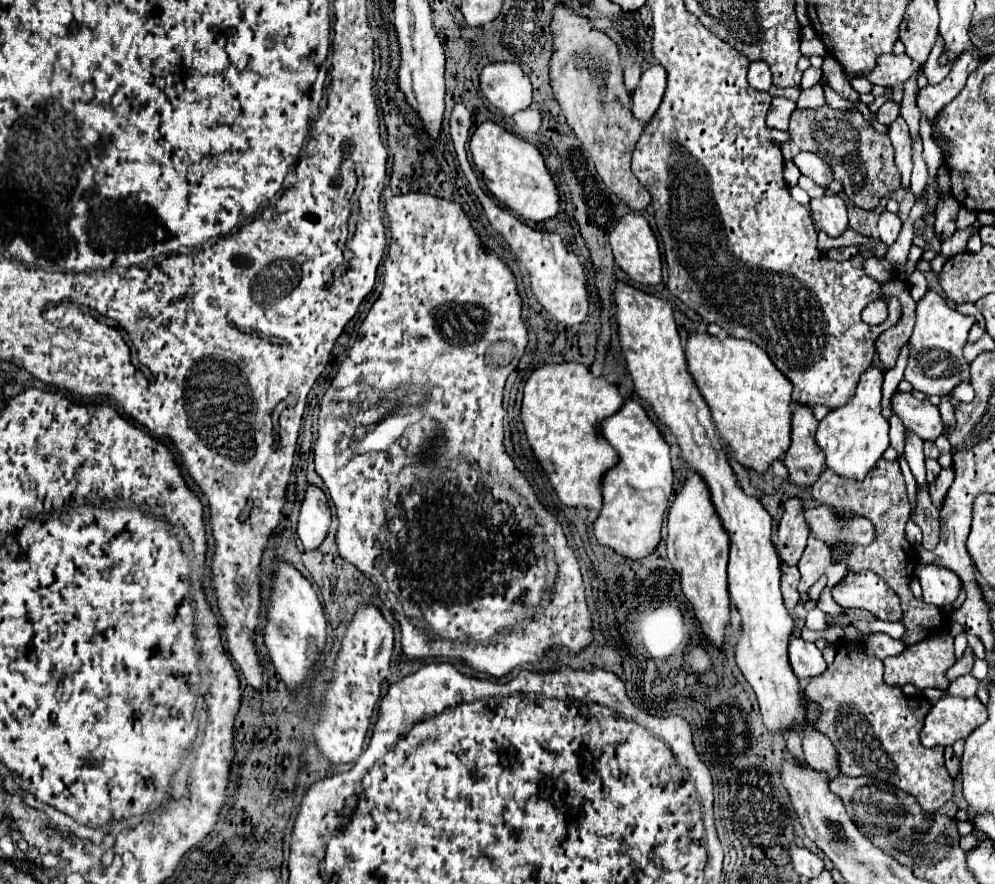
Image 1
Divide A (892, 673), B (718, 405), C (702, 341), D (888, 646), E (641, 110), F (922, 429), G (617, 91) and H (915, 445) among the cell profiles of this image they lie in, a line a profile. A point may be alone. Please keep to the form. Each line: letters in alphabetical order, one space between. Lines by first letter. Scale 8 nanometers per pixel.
A
B C
D
E
F
G
H

